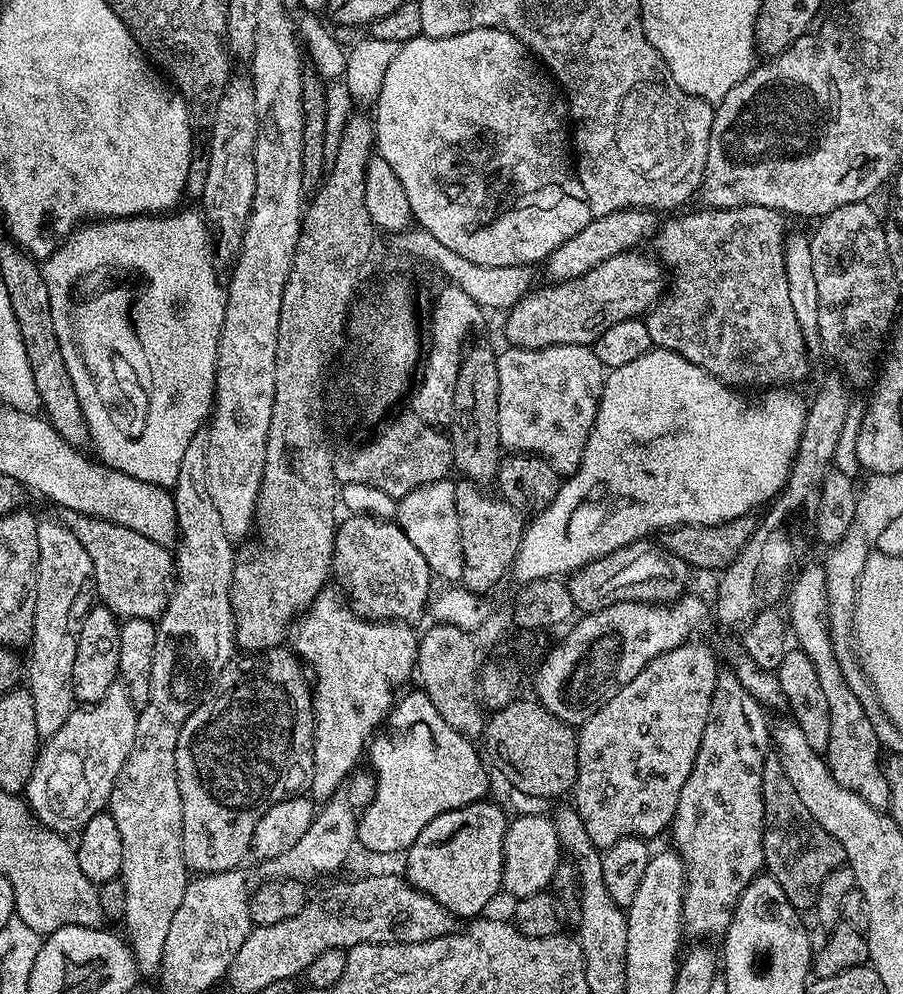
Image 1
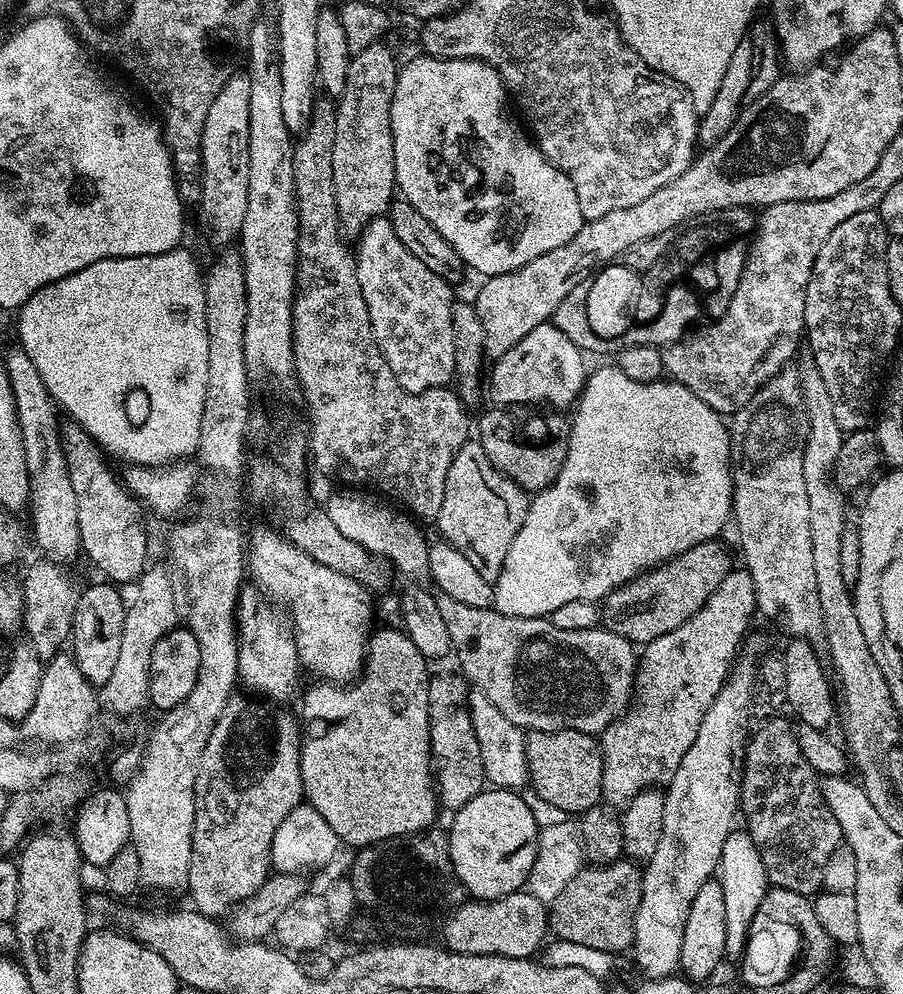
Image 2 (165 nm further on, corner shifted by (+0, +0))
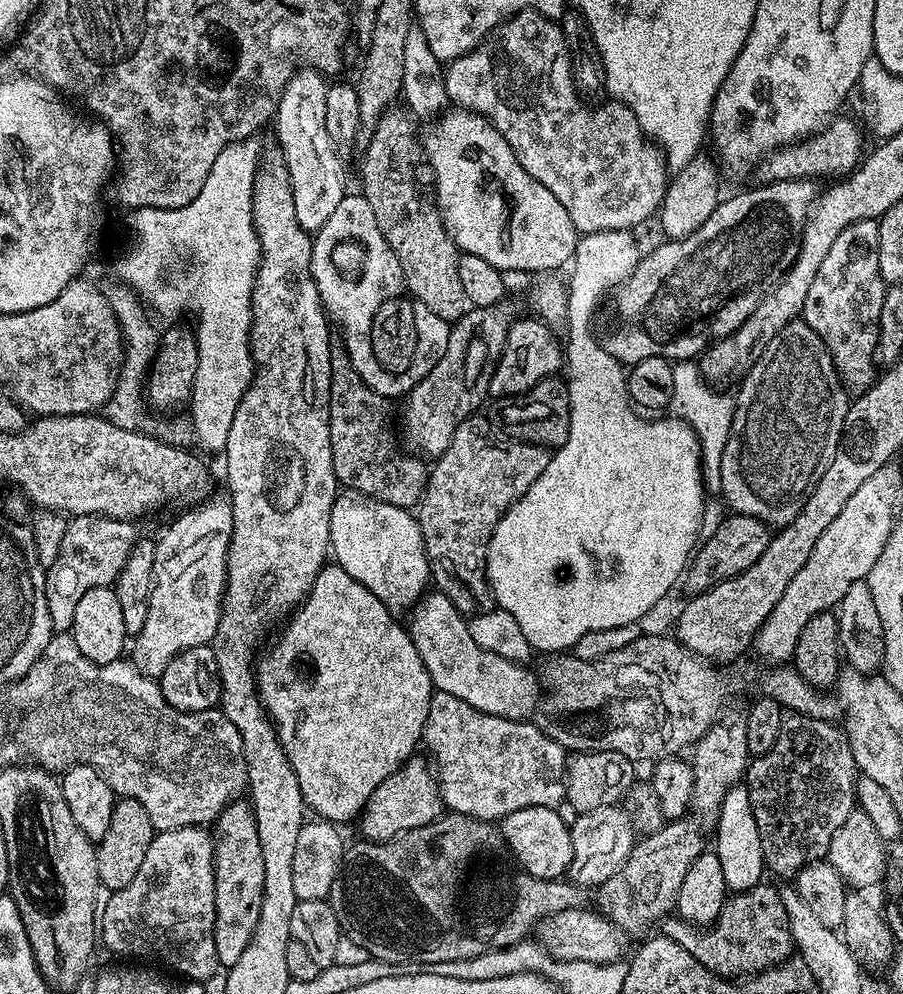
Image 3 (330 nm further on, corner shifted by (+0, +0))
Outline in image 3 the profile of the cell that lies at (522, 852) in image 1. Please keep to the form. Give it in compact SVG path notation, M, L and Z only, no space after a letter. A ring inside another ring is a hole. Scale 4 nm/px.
M613 806L599 808L577 815L571 821L572 829L572 861L568 867L566 876L571 883L581 890L599 889L626 862L626 858L632 853L632 845L636 843L638 836L632 830L632 822L623 807Z

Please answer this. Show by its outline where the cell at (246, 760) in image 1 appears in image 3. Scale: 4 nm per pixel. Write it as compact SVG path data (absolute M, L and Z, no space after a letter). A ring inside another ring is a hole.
M237 802L225 808L214 822L214 878L214 950L217 961L230 969L242 958L246 946L250 946L254 926L258 926L258 913L262 911L262 886L266 882L251 803Z

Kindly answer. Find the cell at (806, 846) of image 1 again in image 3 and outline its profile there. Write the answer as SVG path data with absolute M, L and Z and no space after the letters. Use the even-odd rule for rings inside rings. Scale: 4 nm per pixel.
M785 715L774 750L755 757L746 769L750 810L762 838L764 867L771 875L794 878L807 864L823 861L834 830L857 807L858 769L841 733L832 728L825 720Z

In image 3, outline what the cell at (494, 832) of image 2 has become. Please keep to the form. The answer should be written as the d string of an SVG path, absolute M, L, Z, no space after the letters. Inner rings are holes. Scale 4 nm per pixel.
M530 806L526 810L514 810L509 816L499 821L500 837L507 844L511 859L523 871L530 873L534 878L543 880L558 880L567 873L572 861L572 829L569 821L559 816L556 808L546 806Z

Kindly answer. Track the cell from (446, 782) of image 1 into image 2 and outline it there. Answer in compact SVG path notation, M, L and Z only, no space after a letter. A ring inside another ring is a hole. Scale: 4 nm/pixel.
M377 627L368 638L368 651L364 658L364 667L355 680L348 683L316 682L313 688L304 692L304 701L300 704L298 720L302 725L302 739L300 741L300 769L302 770L302 786L304 787L304 800L322 818L330 830L339 838L341 845L349 845L359 850L369 844L383 844L386 840L395 840L402 836L412 836L416 832L423 832L435 825L438 797L434 787L434 777L430 767L430 722L428 721L428 672L429 661L419 652L418 647L411 641L404 630L396 628Z

